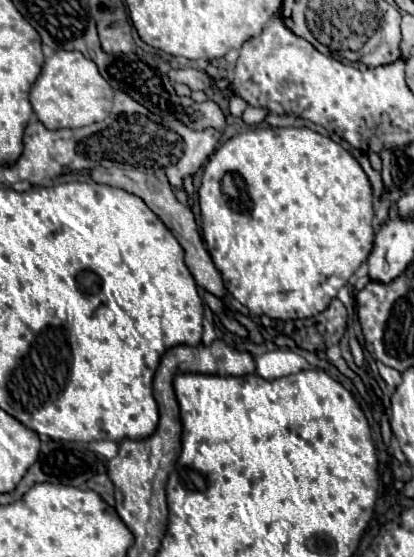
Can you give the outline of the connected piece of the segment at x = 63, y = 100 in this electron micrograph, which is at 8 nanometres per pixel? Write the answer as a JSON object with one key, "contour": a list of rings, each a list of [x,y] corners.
{"contour":[[[58,51],[46,59],[44,67],[30,89],[30,103],[46,129],[78,129],[108,117],[114,93],[98,73],[96,65],[80,51]]]}

